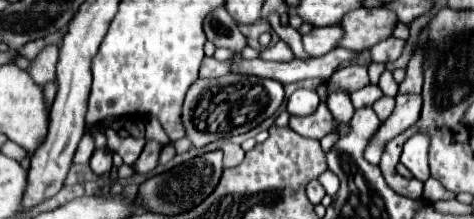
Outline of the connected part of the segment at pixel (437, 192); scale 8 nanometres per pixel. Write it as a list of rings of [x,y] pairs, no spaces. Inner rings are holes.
[[[429,178],[429,180],[425,182],[425,192],[423,192],[423,198],[425,198],[427,202],[453,200],[453,198],[455,198],[455,194],[453,194],[453,192],[449,192],[449,190],[445,190],[445,188],[441,186],[441,182],[437,182],[435,178]]]

